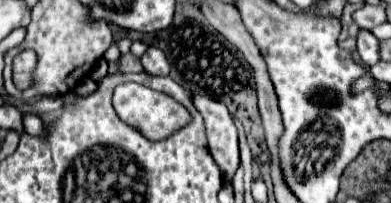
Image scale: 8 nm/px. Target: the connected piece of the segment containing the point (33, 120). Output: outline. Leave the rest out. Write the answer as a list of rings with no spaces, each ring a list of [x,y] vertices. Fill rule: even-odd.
[[[24,115],[25,131],[30,135],[44,135],[44,123],[38,115]]]

